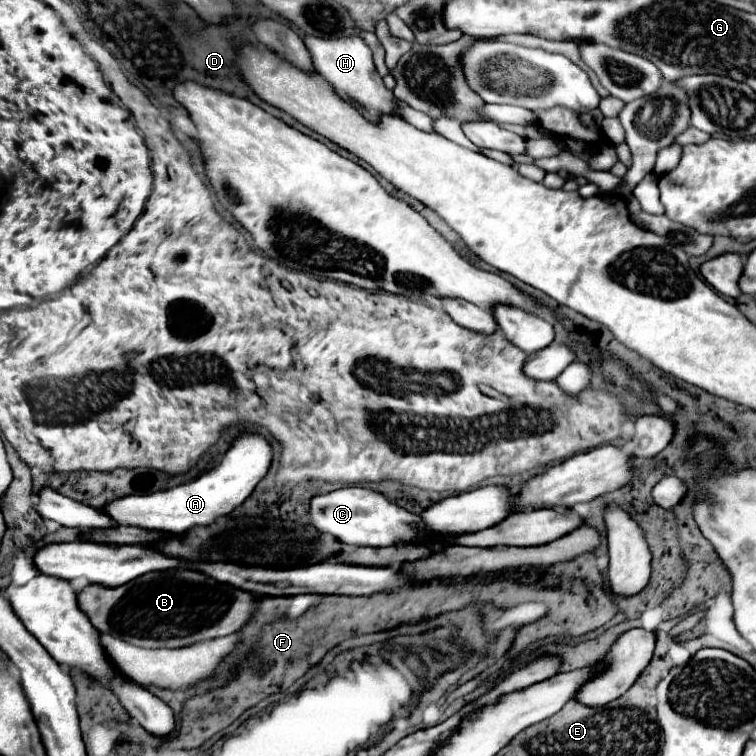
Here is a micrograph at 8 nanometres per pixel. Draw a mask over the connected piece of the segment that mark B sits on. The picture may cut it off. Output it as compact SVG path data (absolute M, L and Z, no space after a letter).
M190 569L146 573L116 589L90 585L78 595L78 605L100 633L144 649L180 649L236 633L254 611L250 593Z

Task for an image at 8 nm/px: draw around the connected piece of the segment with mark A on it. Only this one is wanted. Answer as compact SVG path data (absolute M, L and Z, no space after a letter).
M246 433L232 443L232 447L228 449L222 463L216 469L200 475L196 481L178 485L174 489L158 491L152 495L122 497L106 505L104 511L110 517L114 517L114 521L118 521L120 525L136 525L144 529L186 533L186 529L194 525L210 525L214 523L216 517L228 515L238 505L242 505L244 499L254 491L258 481L266 475L270 461L272 461L272 447L268 445L268 441L260 435Z

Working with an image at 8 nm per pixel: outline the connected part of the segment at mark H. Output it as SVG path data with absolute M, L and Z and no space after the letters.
M304 37L304 43L312 55L314 69L332 85L332 89L346 97L368 121L378 123L382 115L396 115L398 113L398 99L394 93L384 85L382 77L374 69L372 53L368 45L360 37L340 37L340 39L320 39L320 37Z

